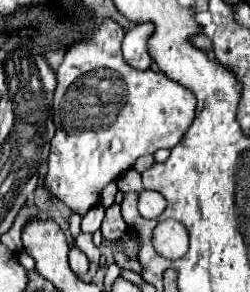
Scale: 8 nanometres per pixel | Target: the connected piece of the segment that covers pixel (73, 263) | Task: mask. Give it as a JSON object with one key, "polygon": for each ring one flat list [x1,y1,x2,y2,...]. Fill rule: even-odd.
{"polygon":[[71,246,69,250,69,266,77,276,83,276,89,270,89,260,77,246]]}

